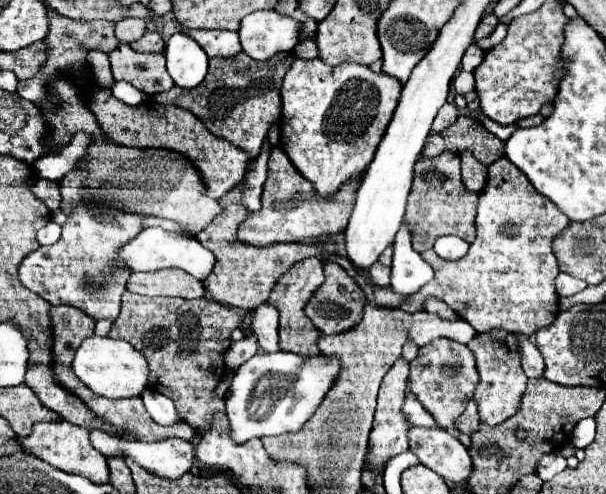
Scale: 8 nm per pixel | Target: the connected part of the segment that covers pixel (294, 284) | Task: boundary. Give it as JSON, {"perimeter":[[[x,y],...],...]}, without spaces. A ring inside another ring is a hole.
{"perimeter":[[[315,257],[303,259],[301,263],[295,263],[283,277],[279,277],[279,281],[275,283],[269,301],[273,301],[275,309],[279,309],[279,345],[285,351],[297,353],[301,357],[315,357],[319,355],[319,347],[317,341],[321,337],[321,331],[311,323],[311,319],[305,315],[305,305],[311,299],[311,295],[319,289],[319,285],[323,283],[323,263]]]}

